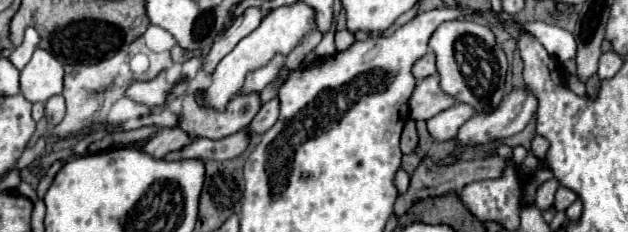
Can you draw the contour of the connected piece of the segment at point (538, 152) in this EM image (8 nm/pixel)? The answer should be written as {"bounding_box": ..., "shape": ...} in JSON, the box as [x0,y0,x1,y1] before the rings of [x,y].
{"bounding_box":[532,134,548,168],"shape":[[[536,134],[534,138],[532,138],[532,154],[534,156],[538,156],[538,160],[542,162],[542,166],[540,168],[544,168],[544,156],[546,156],[546,150],[548,150],[548,140],[544,138],[544,136],[540,136],[540,134]]]}

